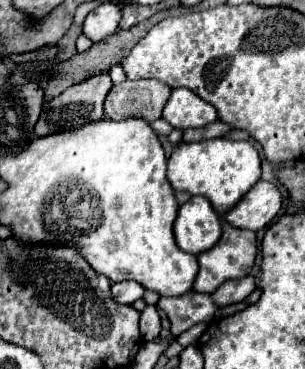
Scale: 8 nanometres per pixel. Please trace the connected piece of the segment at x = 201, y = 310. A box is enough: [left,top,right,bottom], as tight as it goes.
[158,291,218,339]

